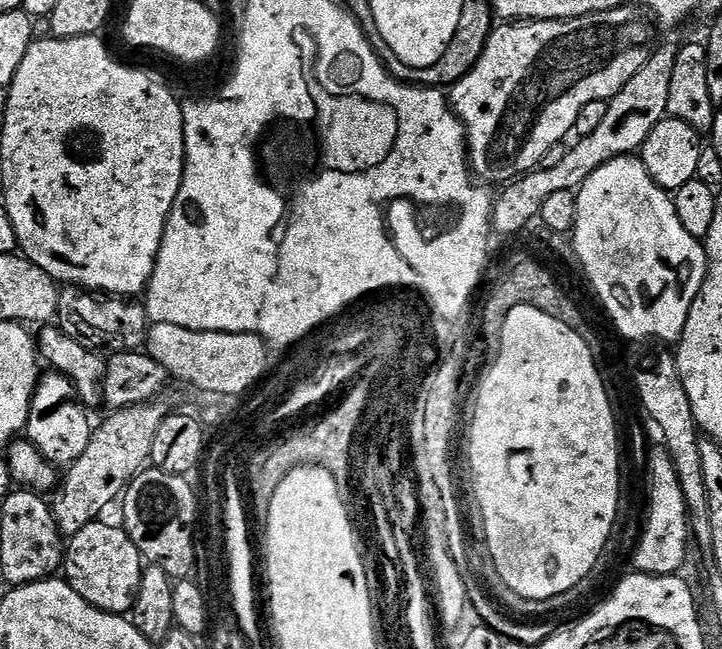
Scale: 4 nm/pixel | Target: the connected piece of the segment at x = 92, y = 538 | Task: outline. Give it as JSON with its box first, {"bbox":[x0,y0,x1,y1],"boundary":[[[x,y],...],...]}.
{"bbox":[62,523,145,614],"boundary":[[[104,523],[82,526],[82,530],[67,541],[62,576],[90,606],[103,612],[128,614],[135,606],[145,565],[138,546],[134,546],[123,527]]]}

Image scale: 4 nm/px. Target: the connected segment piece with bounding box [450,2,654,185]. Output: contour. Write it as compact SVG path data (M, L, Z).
M628 2L620 8L569 20L526 20L501 25L493 27L482 58L450 88L452 111L460 117L466 133L469 165L481 181L489 180L484 181L489 185L503 185L539 169L546 150L561 143L564 135L575 129L582 109L595 100L614 99L654 51L653 21L643 7L631 8Z

